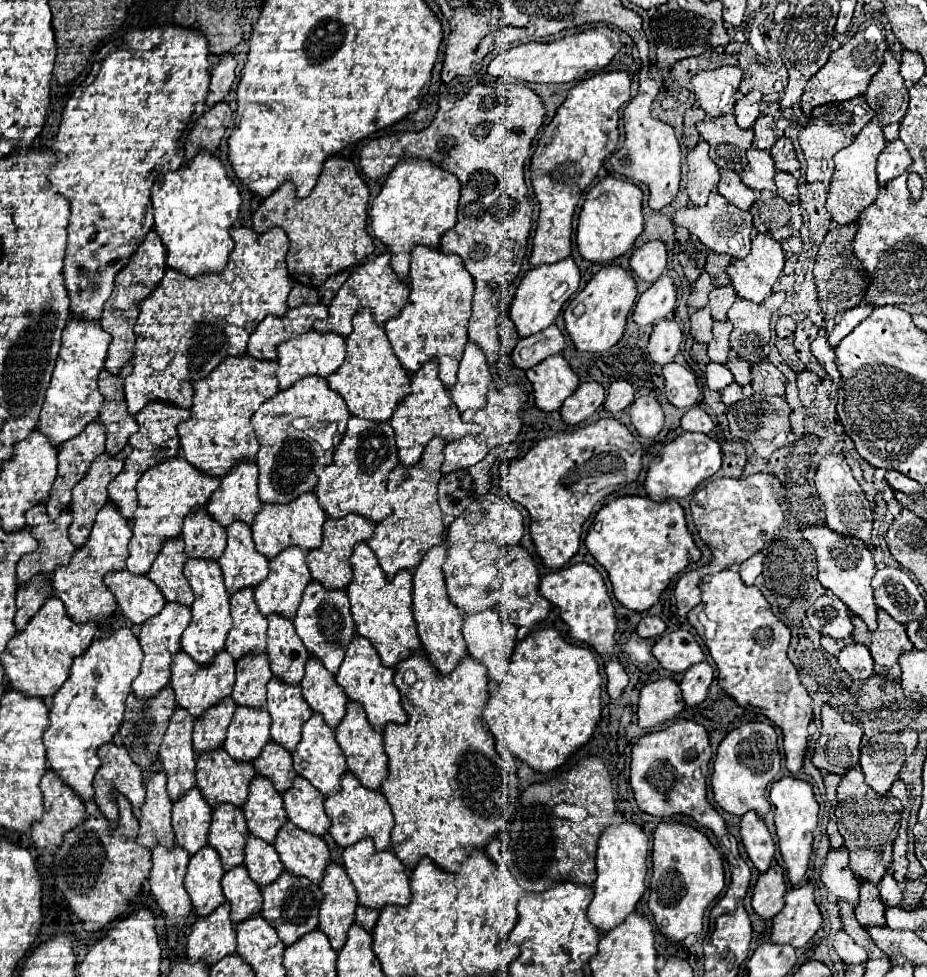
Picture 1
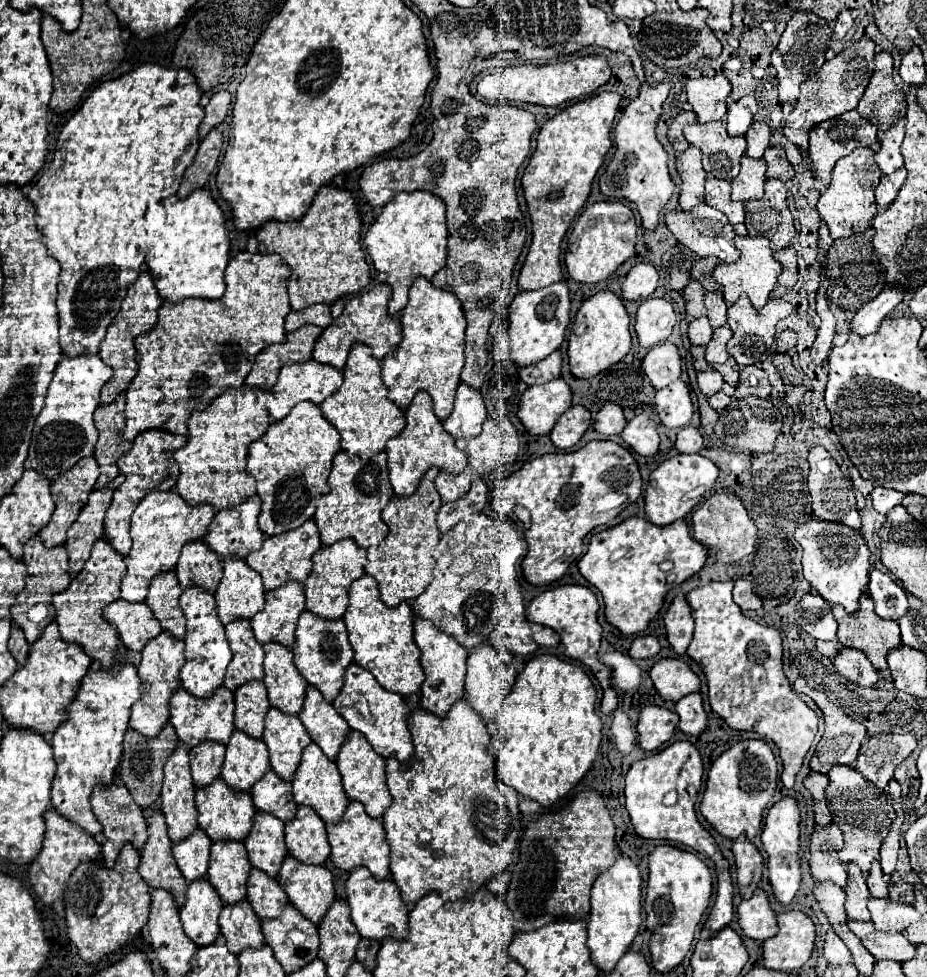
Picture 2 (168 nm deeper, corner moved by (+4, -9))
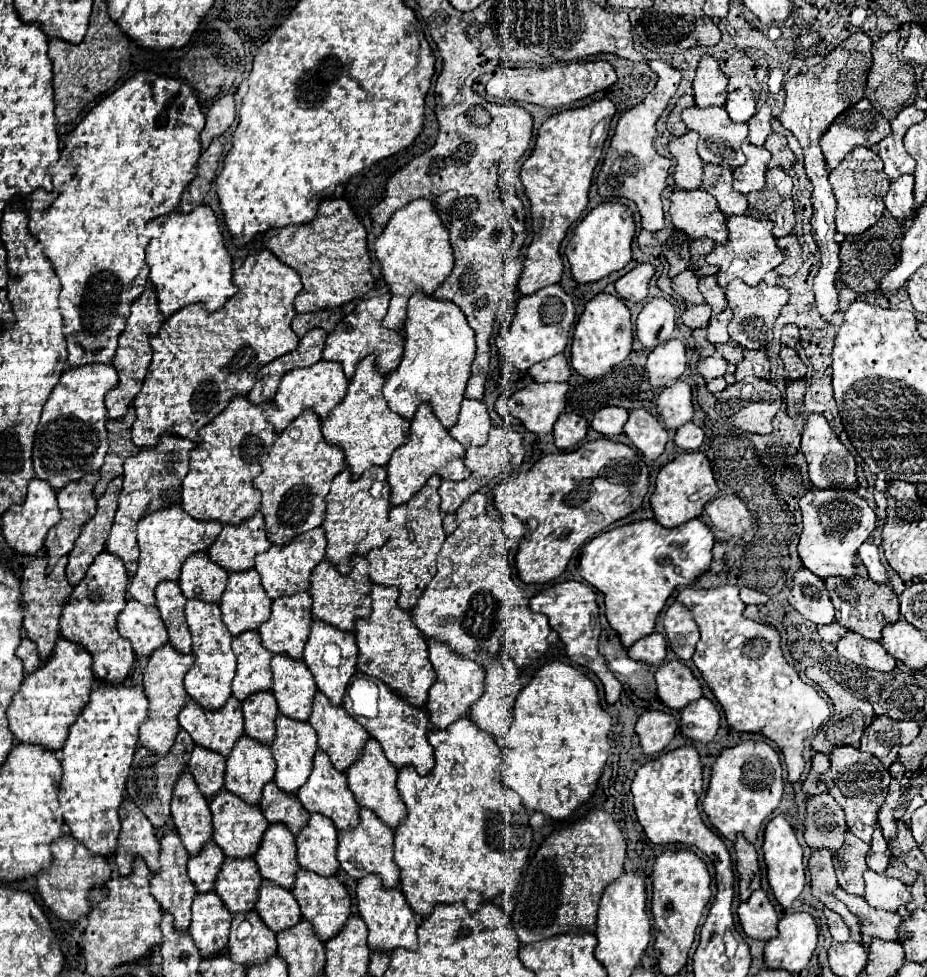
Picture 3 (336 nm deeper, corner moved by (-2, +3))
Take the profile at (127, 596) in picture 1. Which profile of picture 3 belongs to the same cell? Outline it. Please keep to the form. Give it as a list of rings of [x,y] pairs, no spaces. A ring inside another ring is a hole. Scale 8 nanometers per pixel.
[[[137,600],[125,604],[125,610],[117,618],[117,628],[131,642],[137,656],[151,656],[169,640],[157,606],[143,606]]]

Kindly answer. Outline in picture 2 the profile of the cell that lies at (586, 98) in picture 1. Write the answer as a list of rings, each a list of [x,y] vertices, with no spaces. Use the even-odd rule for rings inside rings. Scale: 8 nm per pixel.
[[[599,92],[567,106],[557,116],[549,118],[539,130],[537,148],[523,176],[525,200],[533,224],[533,240],[519,274],[521,290],[537,290],[561,280],[561,240],[575,214],[587,202],[591,182],[603,166],[605,154],[611,150],[611,126],[619,104],[621,96],[617,92]]]

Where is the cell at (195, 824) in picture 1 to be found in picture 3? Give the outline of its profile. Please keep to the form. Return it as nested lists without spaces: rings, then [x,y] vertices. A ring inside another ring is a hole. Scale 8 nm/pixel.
[[[209,842],[201,850],[201,854],[189,858],[189,864],[187,864],[189,880],[195,884],[199,894],[207,894],[207,892],[215,890],[215,880],[217,880],[217,874],[221,872],[223,860],[225,860],[225,856],[223,856],[221,848],[213,842]]]

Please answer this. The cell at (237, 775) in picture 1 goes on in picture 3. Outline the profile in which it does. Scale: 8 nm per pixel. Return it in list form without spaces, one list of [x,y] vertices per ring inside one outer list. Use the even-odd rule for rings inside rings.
[[[221,790],[209,802],[209,806],[211,806],[211,812],[213,812],[213,828],[215,828],[213,840],[223,850],[223,854],[225,856],[231,856],[231,858],[247,858],[247,856],[253,856],[259,850],[263,832],[269,826],[267,824],[267,818],[261,814],[259,806],[249,806],[241,798],[237,798],[235,794],[231,794],[227,790]]]

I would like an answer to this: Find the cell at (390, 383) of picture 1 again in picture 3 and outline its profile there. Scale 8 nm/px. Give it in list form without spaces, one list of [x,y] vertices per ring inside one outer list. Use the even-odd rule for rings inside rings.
[[[375,356],[363,358],[349,382],[347,396],[339,406],[335,406],[335,412],[331,412],[331,416],[323,420],[323,438],[325,442],[343,450],[345,462],[351,470],[351,478],[359,478],[371,466],[387,466],[393,450],[407,444],[409,440],[409,422],[389,410],[381,394],[383,384],[385,378],[375,370]]]

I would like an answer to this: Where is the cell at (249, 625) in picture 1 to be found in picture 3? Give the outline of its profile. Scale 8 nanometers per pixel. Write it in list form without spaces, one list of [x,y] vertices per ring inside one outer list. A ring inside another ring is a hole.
[[[257,630],[243,632],[233,640],[233,652],[237,656],[237,674],[233,680],[233,696],[245,700],[255,692],[273,688],[271,682],[271,654],[263,648]]]

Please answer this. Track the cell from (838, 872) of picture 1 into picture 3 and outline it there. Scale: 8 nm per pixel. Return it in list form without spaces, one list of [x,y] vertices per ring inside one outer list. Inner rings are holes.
[[[829,792],[807,798],[805,812],[803,838],[811,850],[837,850],[843,846],[843,834],[847,830],[845,812]]]

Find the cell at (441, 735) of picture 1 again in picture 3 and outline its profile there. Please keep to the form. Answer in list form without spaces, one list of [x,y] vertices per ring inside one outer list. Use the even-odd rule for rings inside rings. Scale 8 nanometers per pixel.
[[[465,716],[463,720],[457,720],[447,730],[433,730],[429,734],[429,742],[431,742],[431,746],[435,750],[435,768],[431,770],[431,774],[419,776],[413,770],[413,766],[407,766],[407,768],[399,770],[399,780],[397,780],[401,800],[407,806],[407,818],[395,830],[395,864],[401,868],[401,892],[405,894],[409,906],[413,908],[413,912],[417,912],[423,918],[433,912],[435,904],[451,904],[451,902],[463,902],[469,912],[477,912],[481,908],[481,904],[493,902],[501,894],[515,894],[515,890],[519,886],[523,866],[527,864],[529,850],[531,850],[531,840],[533,840],[533,830],[529,828],[529,812],[523,808],[523,804],[521,804],[521,800],[519,800],[519,796],[515,792],[511,792],[509,788],[503,788],[503,770],[501,770],[503,752],[499,750],[497,742],[491,740],[491,736],[487,736],[479,728],[475,728],[475,724],[471,722],[469,716]]]

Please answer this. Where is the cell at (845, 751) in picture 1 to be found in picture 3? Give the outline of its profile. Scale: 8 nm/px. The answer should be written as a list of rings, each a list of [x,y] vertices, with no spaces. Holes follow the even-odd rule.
[[[817,666],[807,668],[805,674],[807,674],[807,678],[811,678],[813,682],[819,684],[819,688],[831,698],[831,702],[833,702],[833,706],[835,706],[833,716],[827,720],[827,724],[825,724],[825,726],[817,732],[817,736],[813,738],[813,742],[811,742],[813,750],[823,752],[823,754],[829,754],[835,746],[843,746],[843,744],[849,744],[849,746],[855,746],[855,748],[857,748],[863,730],[871,724],[871,720],[873,720],[873,716],[875,716],[871,702],[853,696],[853,694],[851,694],[847,688],[843,688],[835,678],[831,678],[827,672],[823,672],[823,670],[817,668]]]

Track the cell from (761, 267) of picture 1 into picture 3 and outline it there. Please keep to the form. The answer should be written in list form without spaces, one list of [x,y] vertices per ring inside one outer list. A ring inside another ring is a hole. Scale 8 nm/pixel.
[[[727,216],[727,244],[717,244],[711,254],[707,254],[707,262],[717,266],[717,284],[725,288],[731,280],[739,278],[749,286],[755,286],[763,280],[767,272],[777,268],[783,262],[783,254],[775,244],[771,234],[771,220],[757,220],[751,216]]]

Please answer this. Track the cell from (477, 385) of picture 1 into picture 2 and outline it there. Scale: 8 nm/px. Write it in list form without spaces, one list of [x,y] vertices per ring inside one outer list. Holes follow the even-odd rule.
[[[459,384],[457,388],[457,398],[455,398],[455,408],[449,414],[449,418],[443,422],[443,428],[453,436],[453,438],[471,438],[481,432],[481,426],[485,422],[487,410],[483,396],[477,388]]]

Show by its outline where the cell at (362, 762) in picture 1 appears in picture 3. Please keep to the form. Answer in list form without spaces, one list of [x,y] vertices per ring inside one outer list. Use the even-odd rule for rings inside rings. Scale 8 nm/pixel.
[[[369,738],[361,758],[347,770],[347,786],[353,792],[353,796],[355,796],[355,800],[361,808],[371,808],[381,818],[381,822],[387,824],[393,830],[407,816],[405,814],[405,804],[399,798],[399,790],[397,790],[395,782],[397,782],[397,768],[393,768],[391,762],[385,758],[381,746],[373,738]]]

